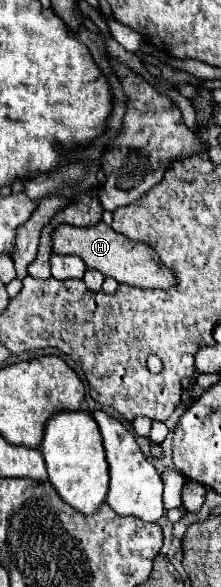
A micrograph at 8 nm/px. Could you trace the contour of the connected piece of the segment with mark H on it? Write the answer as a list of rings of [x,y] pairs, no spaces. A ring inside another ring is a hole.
[[[100,221],[96,227],[72,227],[60,225],[52,235],[52,249],[64,255],[78,255],[88,269],[100,271],[104,277],[114,277],[118,283],[126,283],[132,287],[154,287],[154,289],[170,289],[176,285],[174,271],[166,267],[158,253],[146,243],[134,243],[124,235],[116,233],[110,225]]]

